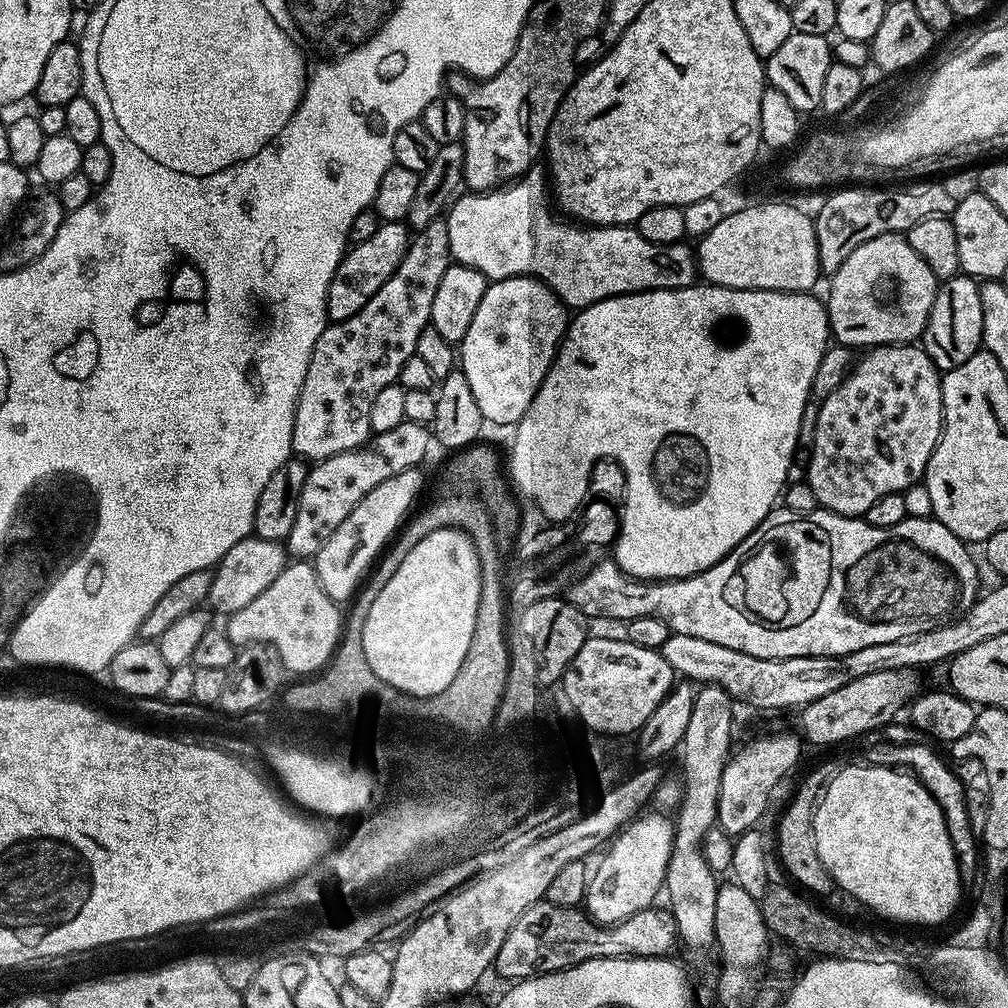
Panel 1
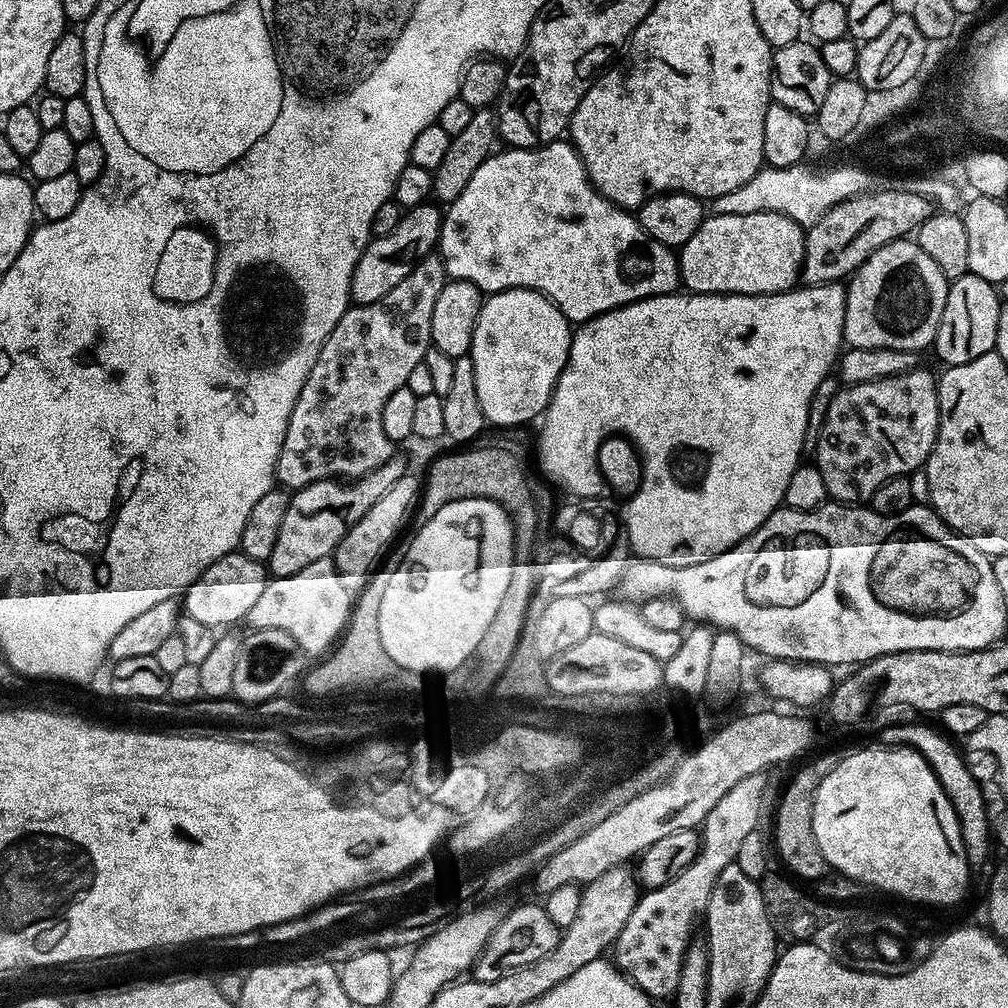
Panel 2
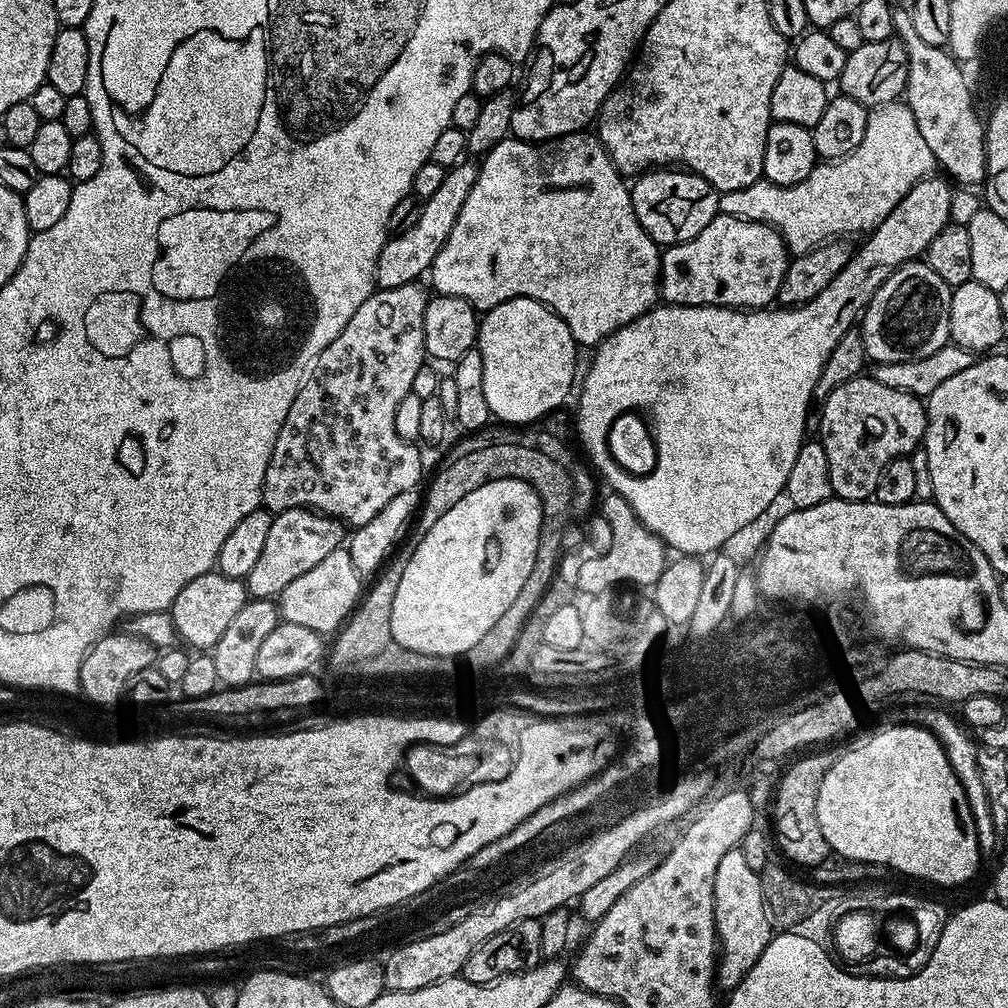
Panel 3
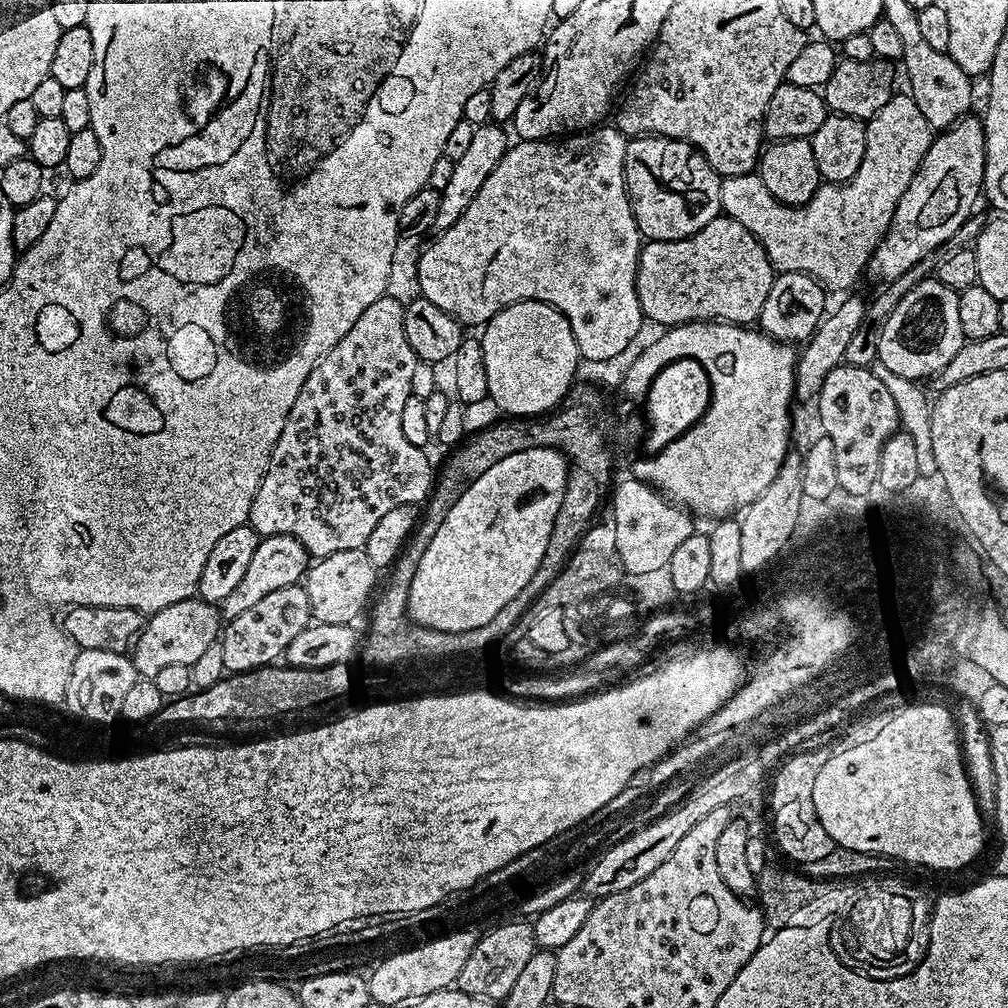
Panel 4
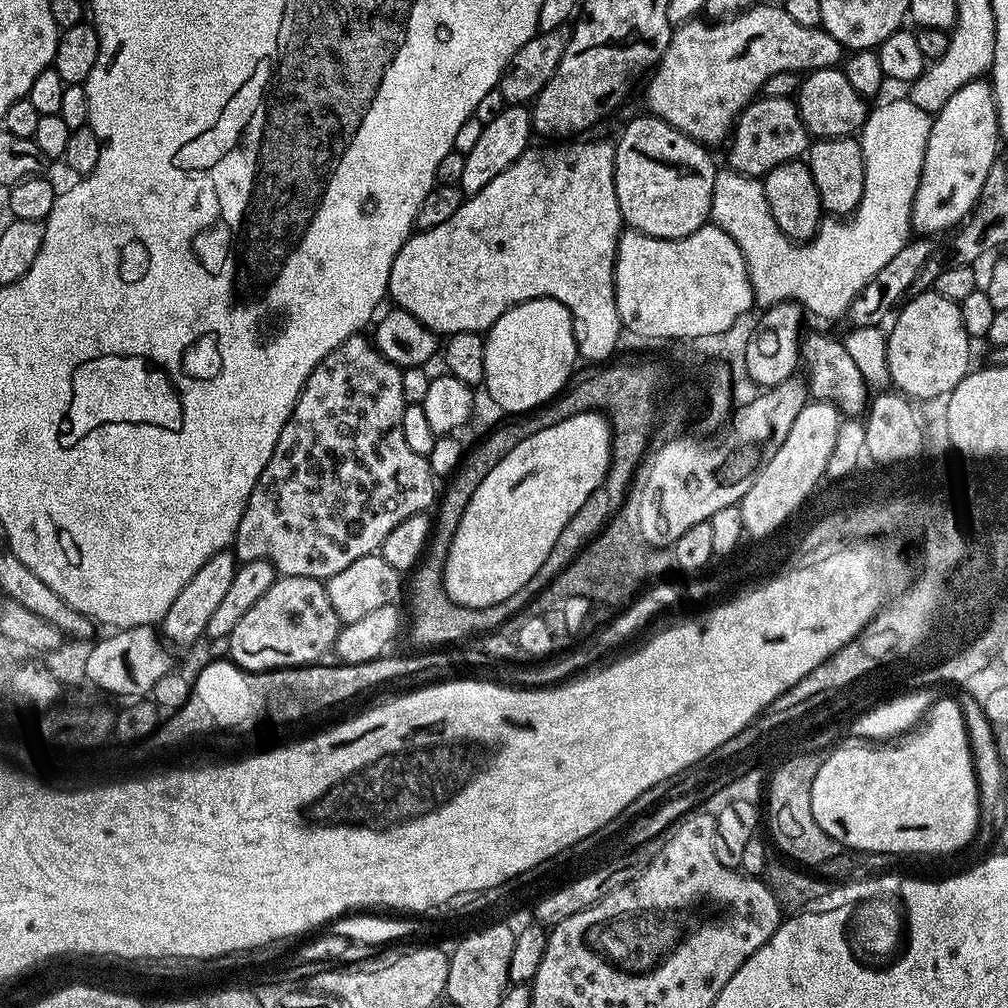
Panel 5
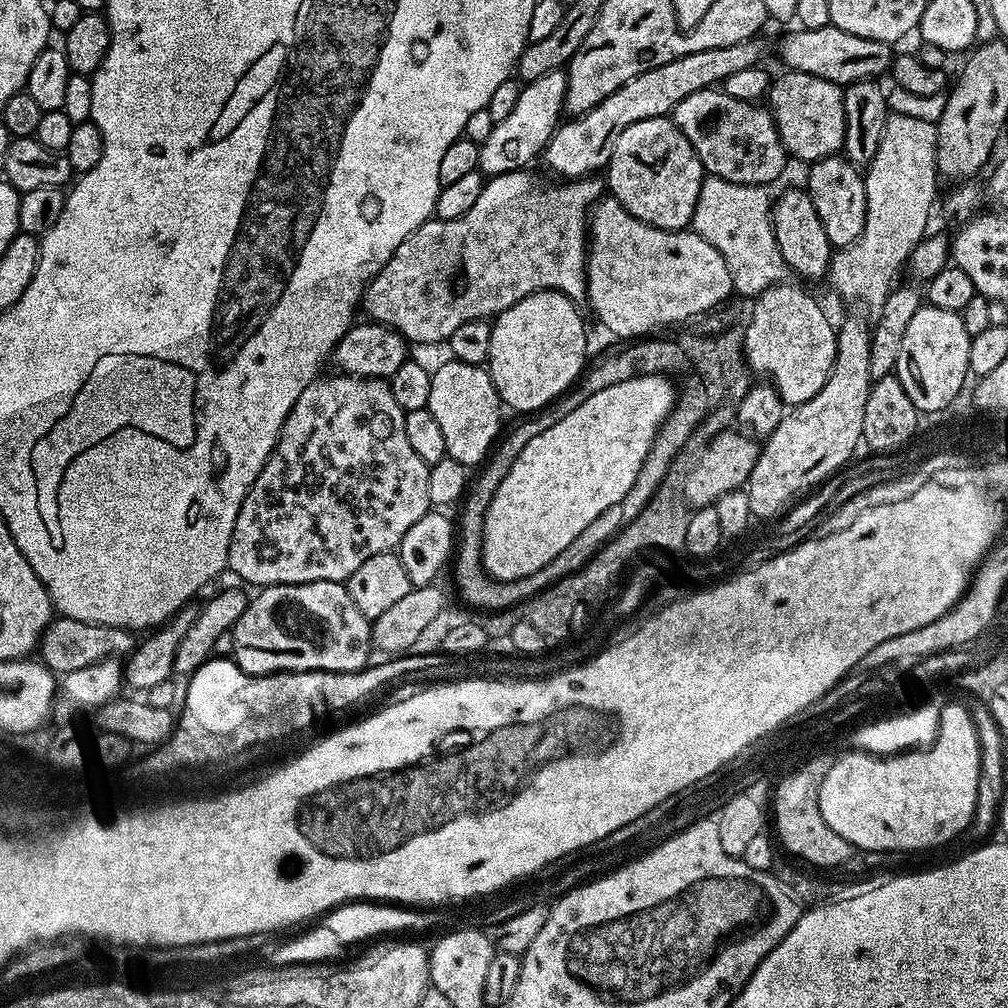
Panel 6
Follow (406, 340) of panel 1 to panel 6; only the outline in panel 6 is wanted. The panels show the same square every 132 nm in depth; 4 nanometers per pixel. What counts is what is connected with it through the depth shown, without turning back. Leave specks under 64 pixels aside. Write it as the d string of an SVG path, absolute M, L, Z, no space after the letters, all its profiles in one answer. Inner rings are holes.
M321 375L298 394L262 474L238 510L226 568L245 580L240 581L245 585L256 584L261 589L279 584L346 582L374 554L399 549L402 534L430 510L430 466L410 447L404 412L394 402L391 383L369 376L335 375Z

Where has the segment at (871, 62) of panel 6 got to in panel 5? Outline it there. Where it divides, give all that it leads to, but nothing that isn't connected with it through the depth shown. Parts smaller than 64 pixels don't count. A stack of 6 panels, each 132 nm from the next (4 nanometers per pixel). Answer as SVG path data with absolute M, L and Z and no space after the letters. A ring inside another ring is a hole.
M756 2L742 12L717 19L715 22L709 22L704 18L693 18L685 24L675 25L660 63L647 77L649 80L648 89L644 92L644 104L648 108L645 109L702 145L713 146L712 144L720 143L723 145L731 137L732 128L740 117L740 111L757 99L766 78L783 72L807 74L813 68L834 68L841 63L841 60L840 43L825 32L823 27L798 26L798 22L794 22L794 18L790 18L790 14L786 14L786 10L779 3Z

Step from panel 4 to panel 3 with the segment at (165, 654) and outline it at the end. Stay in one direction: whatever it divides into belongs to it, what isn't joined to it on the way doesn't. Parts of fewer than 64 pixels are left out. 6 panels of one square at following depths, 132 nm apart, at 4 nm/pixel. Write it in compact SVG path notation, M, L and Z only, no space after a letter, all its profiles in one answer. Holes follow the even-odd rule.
M213 570L194 578L194 582L186 585L178 594L178 598L174 598L170 609L177 637L189 649L212 649L218 642L218 638L222 638L222 633L226 631L226 626L230 626L230 622L234 619L234 614L238 614L238 610L242 610L245 599L246 584L244 580L226 578L218 570Z

